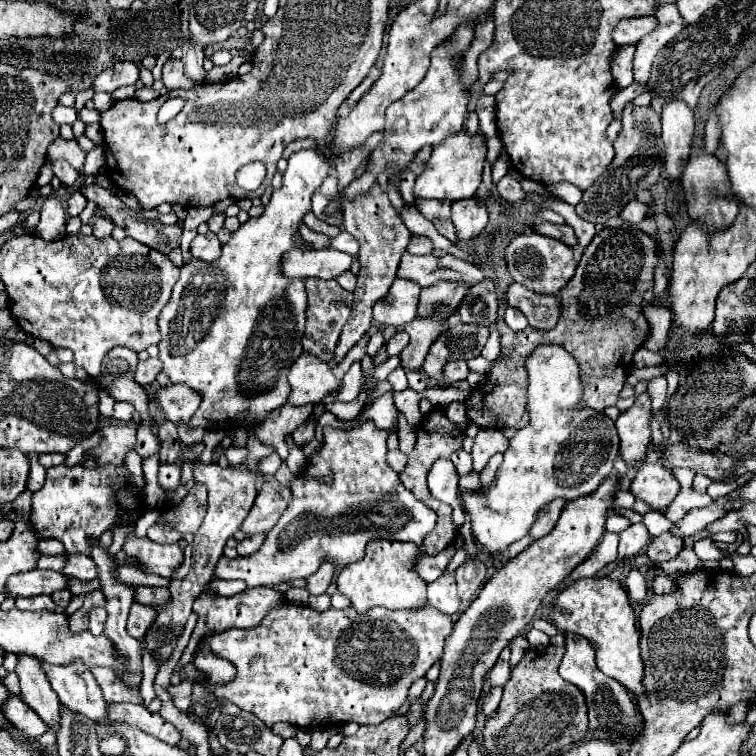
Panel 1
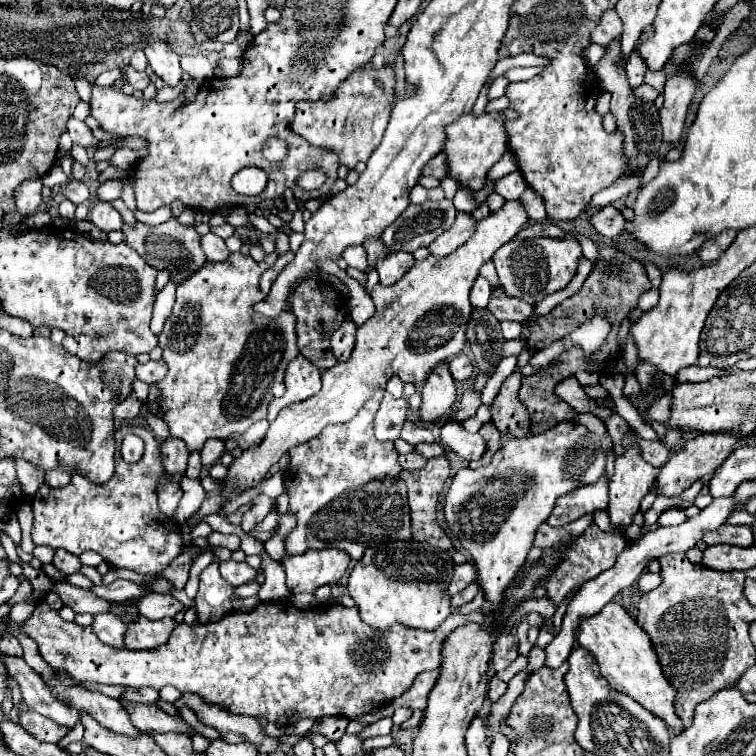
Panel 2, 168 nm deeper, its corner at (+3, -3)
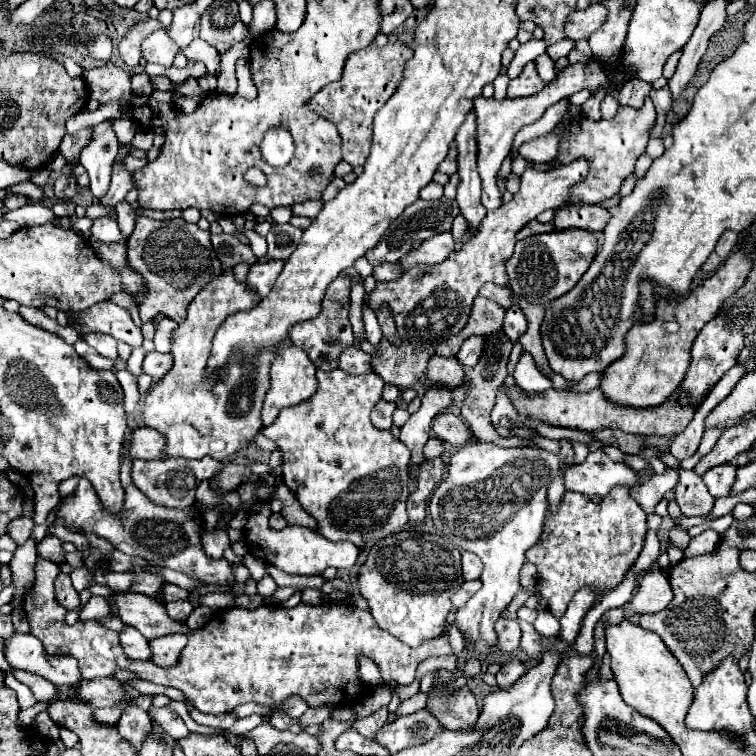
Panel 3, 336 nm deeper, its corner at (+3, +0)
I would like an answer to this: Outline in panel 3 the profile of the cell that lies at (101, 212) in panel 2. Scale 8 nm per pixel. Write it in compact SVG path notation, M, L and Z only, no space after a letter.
M114 162L112 164L112 184L108 194L100 200L100 204L116 206L126 198L126 194L132 190L132 174L124 168L124 162Z

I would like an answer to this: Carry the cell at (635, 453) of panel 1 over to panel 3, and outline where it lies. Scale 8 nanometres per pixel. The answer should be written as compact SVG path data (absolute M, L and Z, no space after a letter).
M624 486L612 488L597 504L584 494L564 492L560 506L548 512L544 520L540 542L526 556L538 568L536 590L548 602L548 610L562 618L568 602L582 586L592 586L598 596L616 588L636 562L646 532L646 512Z

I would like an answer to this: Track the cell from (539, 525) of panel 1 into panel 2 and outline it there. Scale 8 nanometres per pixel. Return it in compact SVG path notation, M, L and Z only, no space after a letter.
M602 475L598 483L580 487L560 499L556 499L556 507L546 519L550 527L562 527L570 521L576 521L580 515L592 513L596 509L608 507L608 479Z

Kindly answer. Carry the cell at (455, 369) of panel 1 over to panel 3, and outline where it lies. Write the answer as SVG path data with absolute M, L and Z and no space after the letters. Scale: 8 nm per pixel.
M470 336L468 340L464 340L464 344L456 356L462 366L472 368L478 362L480 352L484 350L484 340L486 340L486 336Z

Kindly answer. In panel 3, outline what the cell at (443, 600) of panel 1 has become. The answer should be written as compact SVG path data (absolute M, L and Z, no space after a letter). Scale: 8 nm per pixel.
M462 552L462 572L464 572L464 580L480 578L480 572L482 572L480 558L472 556L472 552Z

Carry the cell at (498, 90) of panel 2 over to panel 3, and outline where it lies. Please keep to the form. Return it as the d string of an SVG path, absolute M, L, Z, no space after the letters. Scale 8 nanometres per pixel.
M534 38L534 40L522 44L522 46L516 50L516 56L514 56L514 60L510 62L506 74L508 74L510 78L516 78L528 62L536 60L536 58L538 58L540 54L544 54L544 52L546 52L546 42L544 42L544 40L536 40L536 38Z

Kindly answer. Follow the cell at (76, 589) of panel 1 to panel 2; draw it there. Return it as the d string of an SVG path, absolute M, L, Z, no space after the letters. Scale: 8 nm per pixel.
M116 579L110 585L94 585L90 589L92 589L94 595L98 595L102 599L108 599L108 601L122 601L122 599L134 599L134 601L138 601L144 595L142 587L138 583L124 581L124 579Z

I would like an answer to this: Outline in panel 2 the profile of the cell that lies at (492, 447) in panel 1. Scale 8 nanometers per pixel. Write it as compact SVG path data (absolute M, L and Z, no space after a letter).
M446 423L440 429L440 441L446 449L466 461L480 459L486 453L486 441L480 435L466 433L464 429L460 429L458 423Z

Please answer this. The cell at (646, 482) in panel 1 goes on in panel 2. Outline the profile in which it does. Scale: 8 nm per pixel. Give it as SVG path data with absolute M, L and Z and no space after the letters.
M724 433L718 435L700 435L696 439L690 439L684 443L684 447L680 451L676 451L670 461L666 465L660 467L660 477L654 483L654 489L658 495L662 497L678 497L684 489L688 489L698 477L706 477L712 473L712 469L720 467L720 463L724 463L724 459L732 453L732 449L736 439Z

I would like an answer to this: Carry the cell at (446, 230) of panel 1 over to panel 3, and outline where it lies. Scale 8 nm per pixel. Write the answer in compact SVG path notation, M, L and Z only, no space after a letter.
M440 198L440 200L416 200L412 206L408 206L388 228L388 232L384 232L384 236L380 238L380 244L376 244L372 250L368 250L366 260L372 266L378 266L380 262L398 262L404 254L408 254L412 250L412 242L414 240L428 240L434 234L440 232L448 232L452 228L454 218L458 216L460 208L456 200L450 198Z

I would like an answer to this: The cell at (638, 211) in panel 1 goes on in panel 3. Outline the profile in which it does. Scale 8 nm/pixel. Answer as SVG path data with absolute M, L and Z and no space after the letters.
M568 204L556 210L552 224L556 226L556 230L584 228L590 232L602 232L608 218L610 212L600 204Z

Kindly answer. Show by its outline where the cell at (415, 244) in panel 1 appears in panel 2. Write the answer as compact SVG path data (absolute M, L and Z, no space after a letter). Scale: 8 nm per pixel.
M408 251L390 253L386 259L376 263L376 271L380 275L380 285L394 285L398 279L404 277L404 273L416 263L414 255Z

